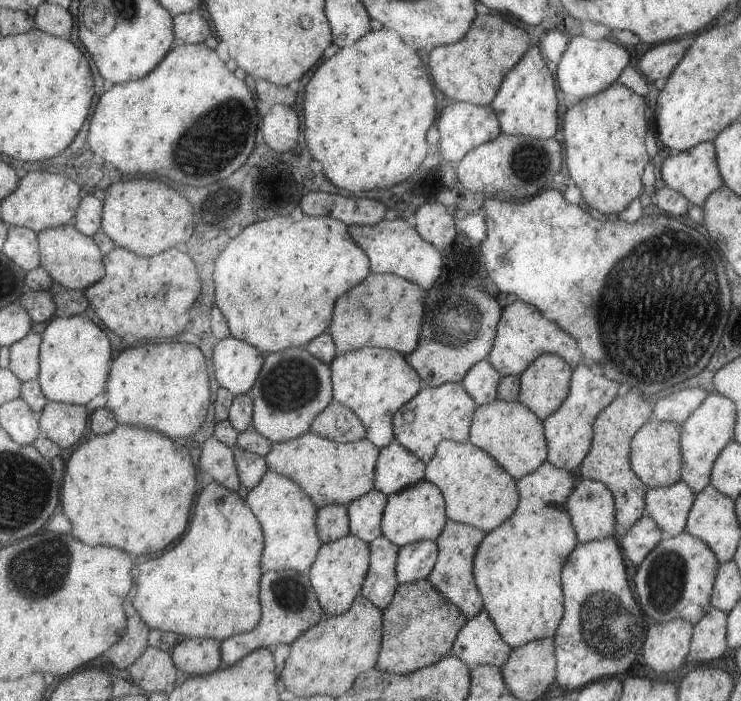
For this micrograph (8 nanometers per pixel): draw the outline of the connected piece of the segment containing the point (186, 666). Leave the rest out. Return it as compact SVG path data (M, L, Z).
M187 637L170 651L177 668L189 676L207 676L224 666L222 644L217 640Z

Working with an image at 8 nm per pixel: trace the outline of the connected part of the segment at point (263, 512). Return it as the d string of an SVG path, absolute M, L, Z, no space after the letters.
M269 470L260 486L249 492L246 502L262 523L266 535L263 573L295 570L309 575L324 546L318 532L319 509L309 494L295 480Z

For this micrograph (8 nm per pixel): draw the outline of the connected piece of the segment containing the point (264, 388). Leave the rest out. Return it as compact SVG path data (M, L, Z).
M305 347L266 354L262 374L250 394L254 398L252 428L273 444L294 440L310 433L315 418L334 402L331 365L316 358Z

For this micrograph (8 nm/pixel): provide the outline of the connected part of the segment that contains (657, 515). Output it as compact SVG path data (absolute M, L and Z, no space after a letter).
M681 480L672 486L647 488L644 495L645 515L655 522L660 531L675 537L685 530L694 499L693 490Z

